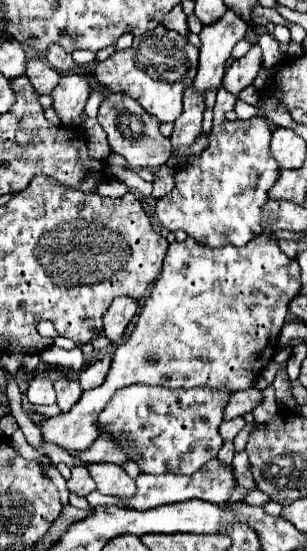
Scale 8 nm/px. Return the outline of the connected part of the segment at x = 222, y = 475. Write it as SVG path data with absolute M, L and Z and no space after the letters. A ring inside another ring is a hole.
M215 459L209 461L205 467L201 467L201 471L189 475L189 477L181 477L181 475L149 475L149 473L141 473L137 479L137 495L133 499L123 499L127 503L127 507L131 509L153 509L159 505L167 505L167 503L177 503L177 501L187 501L187 499L203 499L209 503L225 503L229 499L231 489L237 485L231 467L221 467Z

